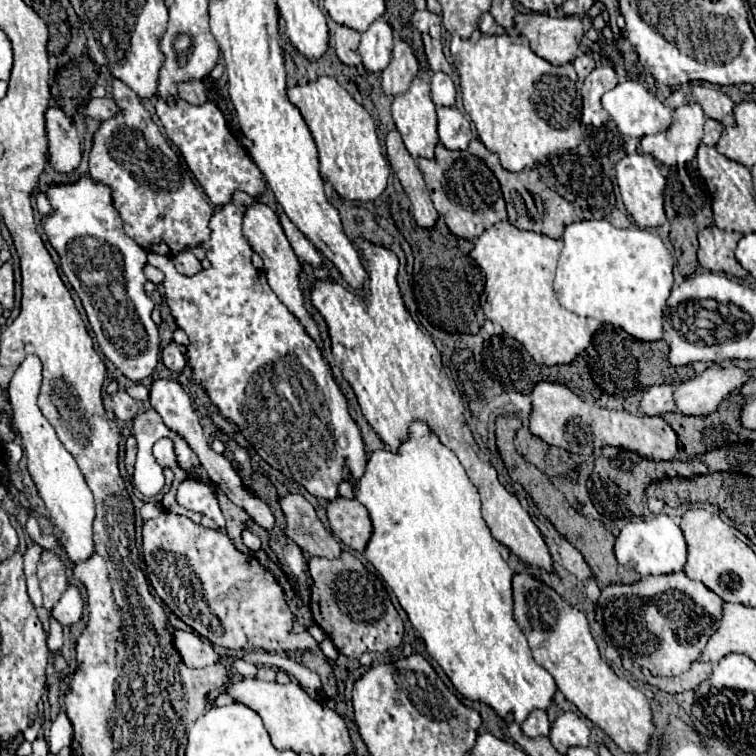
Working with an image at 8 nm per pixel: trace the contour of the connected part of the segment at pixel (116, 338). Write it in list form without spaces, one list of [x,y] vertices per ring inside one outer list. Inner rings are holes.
[[[80,176],[70,184],[50,184],[44,194],[54,214],[42,218],[42,228],[60,256],[62,272],[84,304],[104,356],[126,378],[134,382],[148,378],[158,364],[160,336],[150,318],[154,302],[144,292],[146,276],[142,276],[142,264],[146,264],[146,250],[124,232],[110,186],[90,176]]]

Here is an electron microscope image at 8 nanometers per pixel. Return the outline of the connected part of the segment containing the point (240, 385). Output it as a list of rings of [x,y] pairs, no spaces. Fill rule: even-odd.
[[[232,204],[218,208],[210,218],[208,228],[212,230],[210,240],[200,244],[206,250],[206,258],[210,258],[208,270],[202,270],[194,276],[182,276],[176,272],[170,258],[164,258],[160,254],[150,254],[154,258],[148,258],[150,264],[164,272],[164,290],[170,314],[174,316],[176,324],[188,334],[190,344],[186,346],[186,356],[192,368],[192,380],[202,386],[202,390],[208,394],[210,402],[220,410],[220,414],[224,414],[240,428],[244,438],[270,466],[272,462],[288,466],[292,478],[302,484],[312,496],[334,500],[334,496],[338,496],[338,482],[350,478],[356,480],[358,476],[362,476],[366,466],[364,442],[360,438],[356,422],[348,412],[346,396],[336,384],[330,366],[326,364],[316,342],[308,336],[298,318],[270,290],[266,274],[252,266],[252,248],[242,236],[242,210],[234,208]],[[250,382],[252,422],[246,414],[246,388]]]

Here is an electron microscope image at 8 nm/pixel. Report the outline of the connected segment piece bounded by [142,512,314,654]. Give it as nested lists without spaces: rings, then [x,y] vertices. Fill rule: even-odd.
[[[162,512],[158,518],[146,520],[142,526],[142,548],[146,574],[162,598],[162,602],[194,632],[208,638],[212,644],[218,644],[228,650],[252,650],[262,648],[266,652],[282,654],[286,650],[310,650],[314,646],[314,638],[308,630],[295,634],[292,632],[292,614],[286,604],[284,590],[276,582],[276,578],[254,558],[236,550],[230,538],[222,530],[210,530],[188,516],[178,516],[172,512]],[[192,580],[200,580],[202,584],[202,606],[200,606],[200,584],[192,586]]]

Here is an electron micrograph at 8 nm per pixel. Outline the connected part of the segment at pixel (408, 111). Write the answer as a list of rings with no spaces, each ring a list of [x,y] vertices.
[[[416,78],[406,94],[394,98],[392,116],[412,158],[432,158],[434,146],[438,144],[438,132],[430,84]]]

